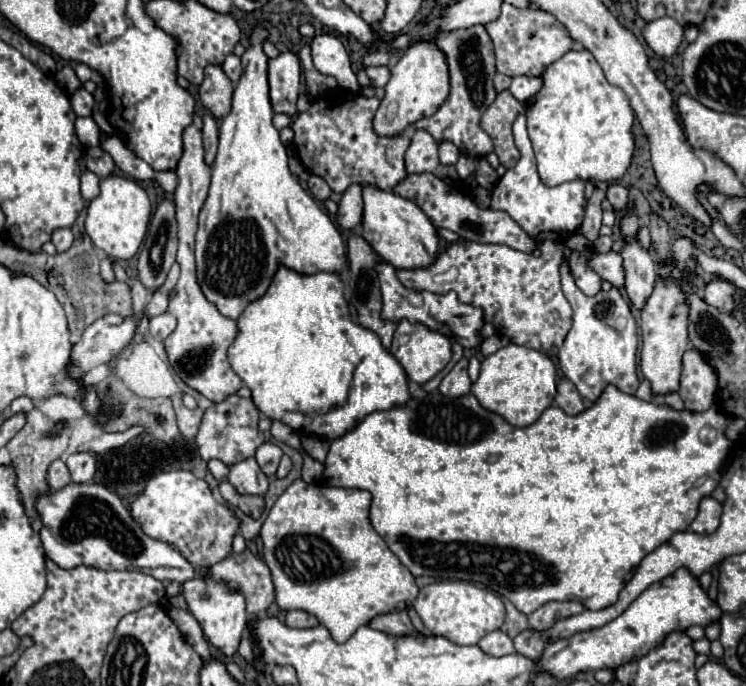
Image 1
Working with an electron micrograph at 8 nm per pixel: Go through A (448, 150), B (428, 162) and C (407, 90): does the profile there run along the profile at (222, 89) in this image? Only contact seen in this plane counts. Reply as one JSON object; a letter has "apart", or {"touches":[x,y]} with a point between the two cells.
{"A":"apart","B":"apart","C":"apart"}

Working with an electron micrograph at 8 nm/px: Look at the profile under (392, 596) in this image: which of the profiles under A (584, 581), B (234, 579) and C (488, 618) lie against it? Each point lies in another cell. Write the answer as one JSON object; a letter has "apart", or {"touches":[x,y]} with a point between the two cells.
{"A":{"touches":[372,524]},"B":{"touches":[270,577]},"C":{"touches":[416,597]}}

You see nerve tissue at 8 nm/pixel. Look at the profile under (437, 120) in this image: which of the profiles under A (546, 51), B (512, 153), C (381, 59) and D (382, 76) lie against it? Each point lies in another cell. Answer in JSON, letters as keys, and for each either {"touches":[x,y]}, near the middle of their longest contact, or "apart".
{"A":{"touches":[493,47]},"B":{"touches":[482,127]},"C":"apart","D":"apart"}

